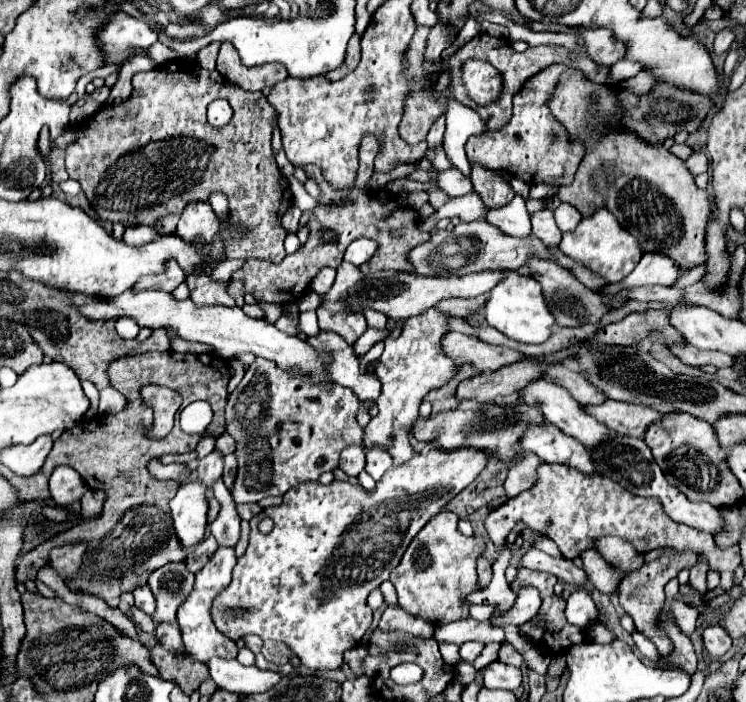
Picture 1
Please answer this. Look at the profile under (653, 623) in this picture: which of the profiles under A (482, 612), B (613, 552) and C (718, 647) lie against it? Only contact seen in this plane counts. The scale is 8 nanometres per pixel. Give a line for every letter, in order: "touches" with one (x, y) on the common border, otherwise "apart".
A: apart
B: touches (635, 569)
C: apart

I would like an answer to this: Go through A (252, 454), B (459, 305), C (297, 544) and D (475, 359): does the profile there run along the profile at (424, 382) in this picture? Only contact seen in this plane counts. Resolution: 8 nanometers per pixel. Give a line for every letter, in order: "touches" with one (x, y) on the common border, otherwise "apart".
A: touches (364, 438)
B: touches (441, 311)
C: touches (406, 462)
D: touches (443, 351)

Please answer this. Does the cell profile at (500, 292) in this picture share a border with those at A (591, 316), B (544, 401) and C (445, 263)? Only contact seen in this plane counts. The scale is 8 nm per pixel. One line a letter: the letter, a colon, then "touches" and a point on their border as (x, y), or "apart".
A: touches (544, 298)
B: apart
C: touches (510, 268)

